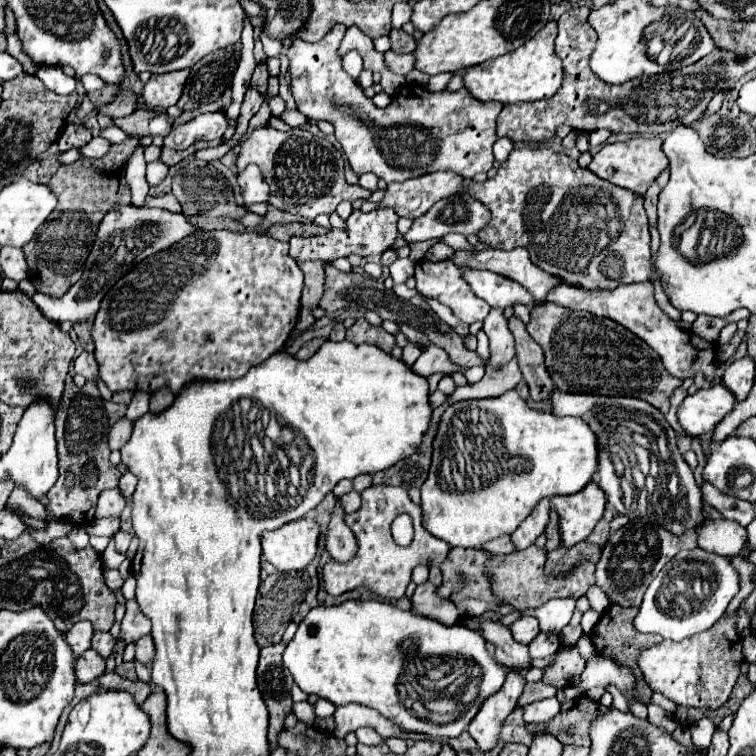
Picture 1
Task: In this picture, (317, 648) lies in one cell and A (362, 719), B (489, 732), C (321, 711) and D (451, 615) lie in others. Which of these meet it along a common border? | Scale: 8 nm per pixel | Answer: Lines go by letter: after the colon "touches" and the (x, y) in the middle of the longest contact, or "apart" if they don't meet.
A: touches (378, 712)
B: touches (489, 696)
C: touches (328, 700)
D: touches (434, 619)

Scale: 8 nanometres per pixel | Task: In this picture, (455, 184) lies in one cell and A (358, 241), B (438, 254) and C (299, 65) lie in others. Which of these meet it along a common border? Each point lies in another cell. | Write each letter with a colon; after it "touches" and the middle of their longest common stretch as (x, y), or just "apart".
A: touches (391, 209)
B: apart
C: touches (426, 173)

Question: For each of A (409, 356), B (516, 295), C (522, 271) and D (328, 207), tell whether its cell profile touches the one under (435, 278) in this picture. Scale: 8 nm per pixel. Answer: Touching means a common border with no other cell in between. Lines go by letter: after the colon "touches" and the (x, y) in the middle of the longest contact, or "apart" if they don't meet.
A: apart
B: touches (473, 291)
C: touches (454, 264)
D: apart

